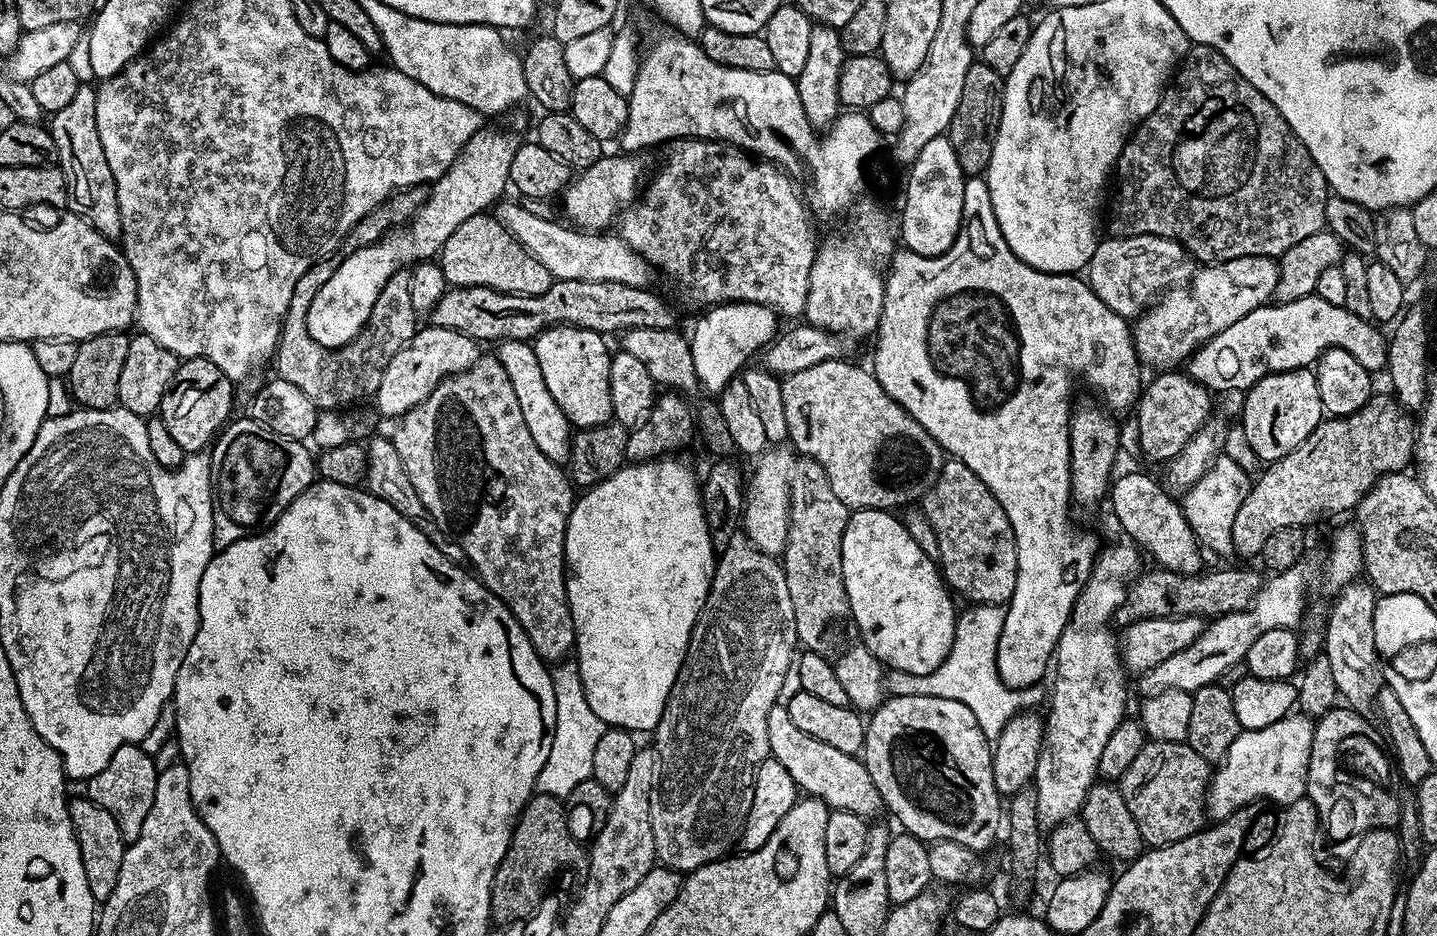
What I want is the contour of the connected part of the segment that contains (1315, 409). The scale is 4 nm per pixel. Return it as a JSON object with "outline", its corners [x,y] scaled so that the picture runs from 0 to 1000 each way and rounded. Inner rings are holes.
{"outline":[[[910,393],[884,400],[868,416],[866,424],[866,470],[879,494],[891,491],[906,476],[923,444],[920,425],[917,425],[916,399]]]}

